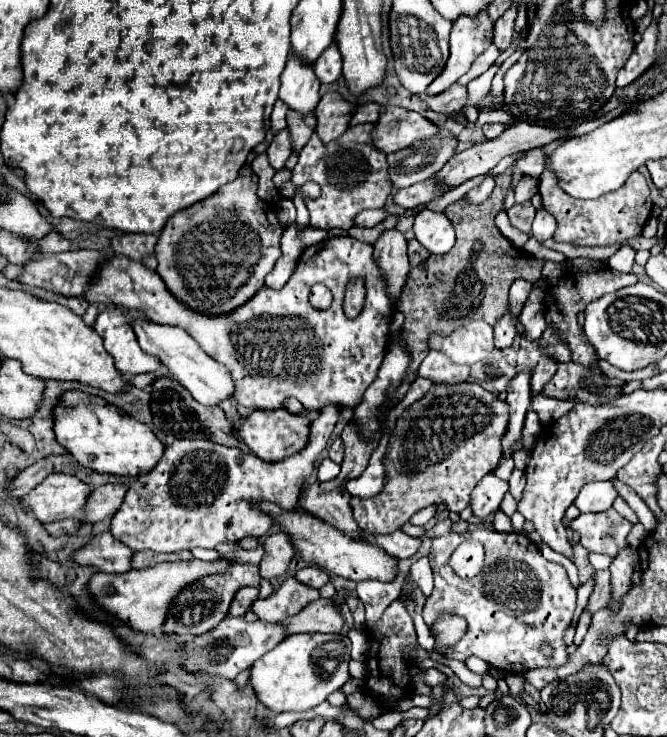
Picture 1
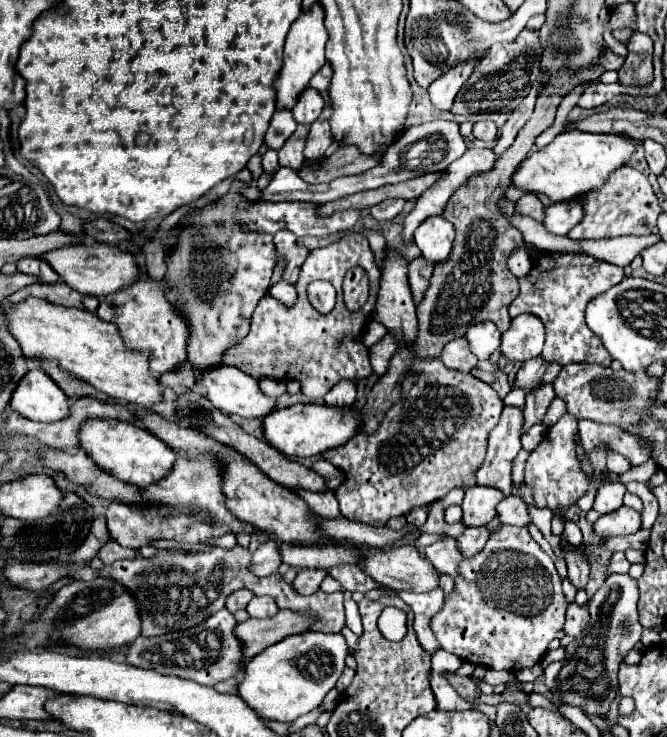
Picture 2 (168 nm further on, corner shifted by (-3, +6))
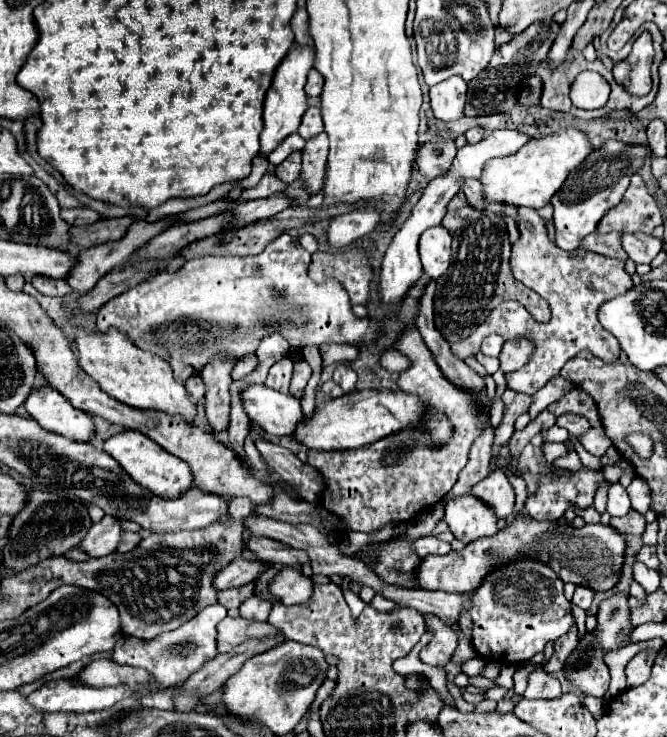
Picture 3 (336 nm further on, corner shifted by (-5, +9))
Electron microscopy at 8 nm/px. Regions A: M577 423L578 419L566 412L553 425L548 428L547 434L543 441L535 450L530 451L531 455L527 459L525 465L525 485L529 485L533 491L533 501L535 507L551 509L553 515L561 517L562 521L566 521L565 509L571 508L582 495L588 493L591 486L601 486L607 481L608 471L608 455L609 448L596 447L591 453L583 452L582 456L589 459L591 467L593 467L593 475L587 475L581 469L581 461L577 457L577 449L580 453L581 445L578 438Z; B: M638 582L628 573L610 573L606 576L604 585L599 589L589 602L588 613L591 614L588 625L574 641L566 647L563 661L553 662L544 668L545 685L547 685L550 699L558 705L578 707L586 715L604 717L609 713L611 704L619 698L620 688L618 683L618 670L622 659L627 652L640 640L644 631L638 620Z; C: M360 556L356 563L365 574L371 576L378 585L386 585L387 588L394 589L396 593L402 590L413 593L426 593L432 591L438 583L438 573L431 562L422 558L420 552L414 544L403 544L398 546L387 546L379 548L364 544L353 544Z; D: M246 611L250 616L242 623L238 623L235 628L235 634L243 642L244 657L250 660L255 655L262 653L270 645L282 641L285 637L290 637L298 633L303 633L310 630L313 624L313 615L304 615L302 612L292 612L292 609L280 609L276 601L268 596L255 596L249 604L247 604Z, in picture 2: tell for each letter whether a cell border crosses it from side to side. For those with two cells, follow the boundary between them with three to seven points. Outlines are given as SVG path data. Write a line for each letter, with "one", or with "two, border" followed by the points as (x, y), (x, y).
A: one
B: one
C: one
D: two, border (278, 612), (268, 617), (249, 617)

